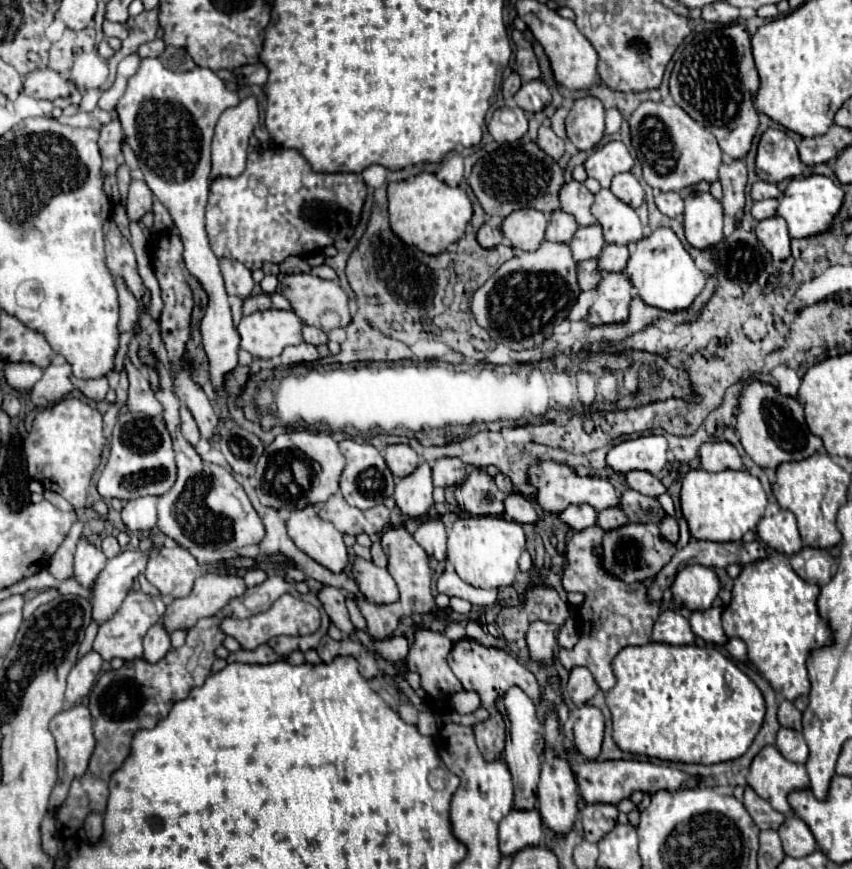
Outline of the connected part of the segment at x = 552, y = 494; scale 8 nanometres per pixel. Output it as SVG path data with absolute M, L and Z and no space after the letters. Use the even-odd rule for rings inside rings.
M540 461L536 465L530 465L528 483L536 487L536 493L532 499L542 507L542 511L548 511L548 513L560 513L572 503L588 503L596 511L606 507L616 507L620 503L620 495L610 485L610 481L596 479L596 477L582 477L576 471L572 471L572 467L558 461Z

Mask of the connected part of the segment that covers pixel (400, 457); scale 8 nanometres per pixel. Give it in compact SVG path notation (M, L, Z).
M388 445L382 455L396 477L406 477L420 465L420 457L410 445Z

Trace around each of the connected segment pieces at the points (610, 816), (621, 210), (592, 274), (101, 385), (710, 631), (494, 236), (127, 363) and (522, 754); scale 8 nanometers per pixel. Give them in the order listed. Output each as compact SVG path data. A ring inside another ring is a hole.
M586 805L582 811L582 827L584 839L590 843L598 843L606 833L610 833L616 825L618 809L614 805Z
M600 189L596 193L592 215L602 225L606 243L628 245L642 239L642 223L636 211L614 197L610 189Z
M582 261L578 263L578 283L582 291L594 289L600 283L600 271L598 271L598 261Z
M98 377L98 379L72 379L72 383L92 401L102 401L108 391L108 377Z
M710 607L706 611L694 611L690 617L690 625L692 631L702 637L706 643L714 643L714 645L726 645L728 643L728 635L722 629L722 609L720 607Z
M482 225L482 227L478 229L478 233L476 233L476 239L478 239L478 243L480 243L484 249L492 249L492 247L500 245L500 241L502 241L502 233L500 233L500 229Z
M128 357L124 359L124 369L130 381L130 399L126 401L130 411L138 411L144 415L162 415L162 405L154 397L148 375L142 369L134 367Z
M512 687L500 701L498 701L498 709L508 713L508 719L512 721L510 727L510 749L504 753L504 761L510 769L514 787L518 791L520 801L514 803L514 809L518 811L528 811L536 807L536 789L538 789L538 777L540 777L540 765L542 765L542 757L540 757L540 721L536 717L536 707L532 705L532 701L528 701L528 695L522 689Z

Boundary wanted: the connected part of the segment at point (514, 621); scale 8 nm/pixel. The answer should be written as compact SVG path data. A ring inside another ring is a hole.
M504 607L498 615L498 629L508 643L524 639L526 629L532 623L532 615L520 615L518 607Z

